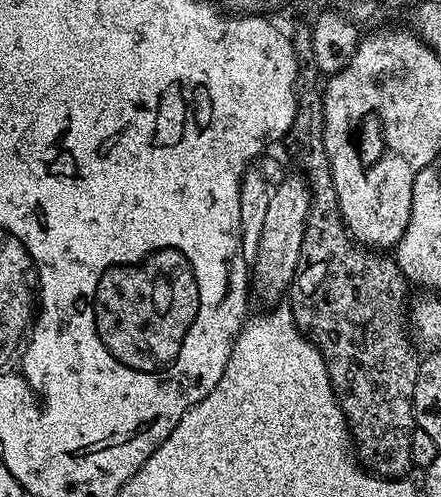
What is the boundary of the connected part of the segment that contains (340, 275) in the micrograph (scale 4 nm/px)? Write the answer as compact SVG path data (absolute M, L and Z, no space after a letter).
M304 26L292 32L292 43L294 56L302 63L299 63L298 77L294 83L298 105L288 140L294 143L294 156L302 163L301 175L306 177L306 183L310 186L310 209L304 240L300 242L298 270L288 289L288 307L303 336L316 345L324 358L330 385L336 394L346 425L350 428L353 443L356 445L356 456L362 467L376 476L402 478L412 468L412 434L416 427L414 387L420 363L419 353L414 353L414 348L410 345L412 332L408 327L408 300L406 304L408 281L397 260L359 244L342 221L322 137L323 93L320 91L320 84L314 81L316 69L310 63L314 59L310 28Z

